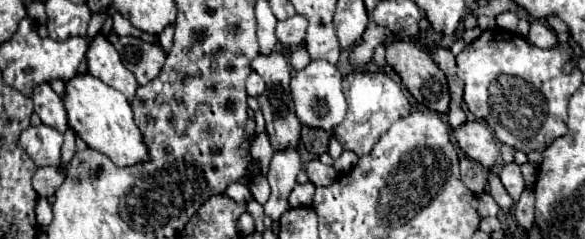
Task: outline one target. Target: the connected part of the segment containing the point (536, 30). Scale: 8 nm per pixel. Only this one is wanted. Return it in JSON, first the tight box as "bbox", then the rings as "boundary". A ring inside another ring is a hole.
{"bbox":[527,19,559,49],"boundary":[[[535,19],[535,21],[531,23],[527,41],[533,43],[533,45],[537,45],[539,49],[553,49],[553,45],[557,45],[559,37],[557,37],[557,33],[555,33],[551,27],[547,27],[543,21],[537,21],[537,19]]]}

